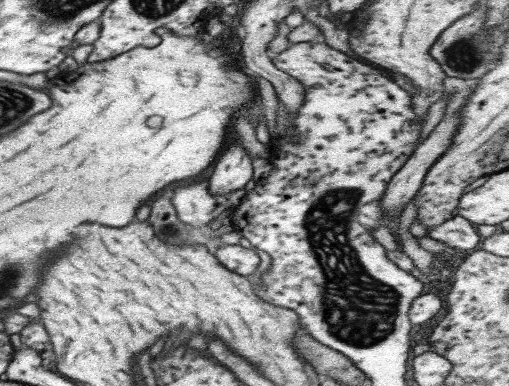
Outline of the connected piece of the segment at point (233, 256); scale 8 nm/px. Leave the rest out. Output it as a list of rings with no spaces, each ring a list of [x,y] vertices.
[[[222,244],[216,248],[213,255],[224,268],[247,278],[252,275],[258,265],[258,255],[254,250],[238,244]]]

